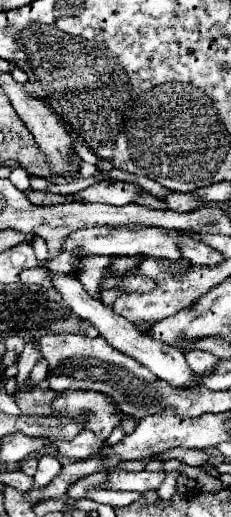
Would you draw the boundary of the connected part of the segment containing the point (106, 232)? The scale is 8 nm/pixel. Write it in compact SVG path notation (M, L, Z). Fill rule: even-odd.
M94 226L94 228L82 228L74 230L70 236L66 236L62 244L62 252L68 252L72 256L124 256L124 254L142 254L142 256L160 256L160 258L180 258L180 252L176 250L176 238L174 232L168 234L166 230L152 228L152 230L114 230L106 226Z

